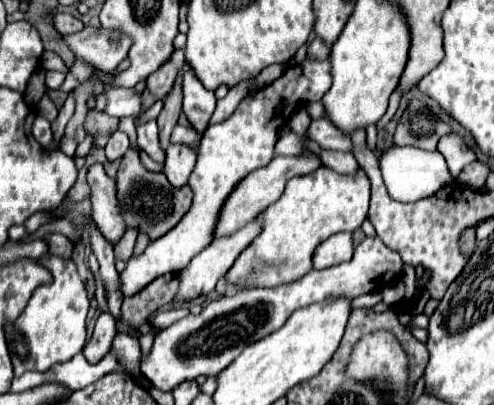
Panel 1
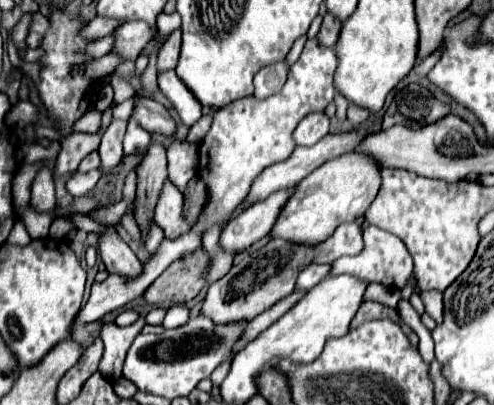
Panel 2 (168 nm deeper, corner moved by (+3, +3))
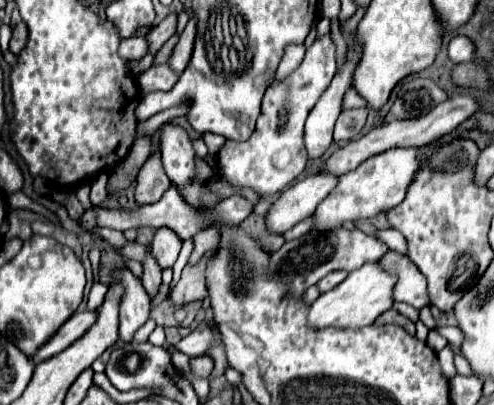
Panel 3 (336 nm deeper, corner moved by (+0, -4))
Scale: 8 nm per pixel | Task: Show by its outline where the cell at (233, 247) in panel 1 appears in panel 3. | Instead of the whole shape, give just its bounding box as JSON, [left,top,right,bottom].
[265,172,337,234]

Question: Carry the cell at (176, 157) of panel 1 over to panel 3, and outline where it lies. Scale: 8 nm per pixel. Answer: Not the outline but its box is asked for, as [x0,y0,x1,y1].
[151,228,181,270]

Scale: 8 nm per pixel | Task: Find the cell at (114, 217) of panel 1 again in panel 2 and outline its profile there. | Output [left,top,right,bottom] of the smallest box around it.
[98,225,140,277]

